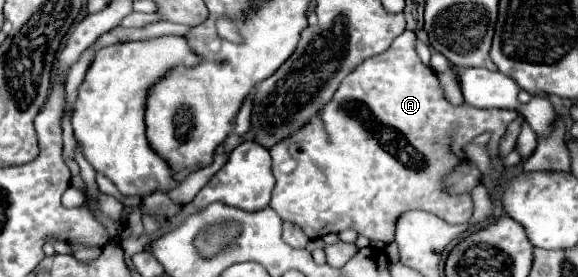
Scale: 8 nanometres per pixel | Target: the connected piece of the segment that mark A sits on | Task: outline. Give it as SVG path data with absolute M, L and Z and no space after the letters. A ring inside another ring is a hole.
M406 30L402 32L394 42L392 46L384 52L384 54L378 54L378 56L372 56L368 60L364 60L352 74L348 74L342 82L342 86L336 90L334 98L331 102L320 111L316 117L311 118L310 122L303 126L298 132L295 132L290 138L285 138L274 146L274 150L270 150L270 156L272 156L272 174L276 176L276 186L272 190L272 200L270 200L270 206L278 212L278 216L286 222L294 222L310 240L316 240L316 238L322 238L322 232L328 228L328 232L344 232L344 230L356 230L360 236L366 236L368 240L380 240L380 242L386 242L390 244L394 240L394 232L396 232L396 222L398 218L408 212L408 210L426 210L426 212L432 212L436 216L440 216L442 220L450 222L450 224L464 224L472 218L472 210L474 210L474 202L472 202L472 196L468 192L464 194L450 194L446 190L446 176L450 172L456 170L456 166L460 166L464 160L466 160L466 152L464 148L482 132L490 130L492 132L492 138L490 142L486 144L486 150L488 150L488 156L490 158L498 158L500 152L498 152L498 146L500 146L500 138L504 136L506 132L506 126L518 116L516 110L480 110L480 108L474 108L474 106L468 106L466 102L462 106L454 106L450 104L446 98L444 98L444 90L438 82L438 76L432 68L428 68L416 54L414 50L414 40L416 40L416 34ZM386 130L394 130L396 138L392 138L390 142L382 144L382 134Z

